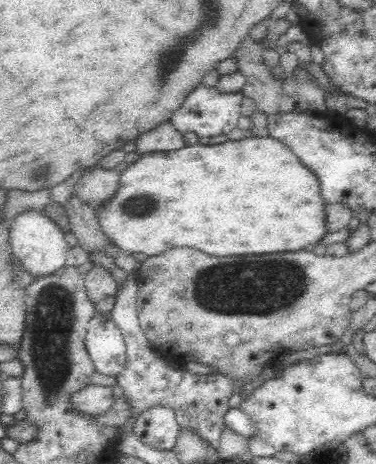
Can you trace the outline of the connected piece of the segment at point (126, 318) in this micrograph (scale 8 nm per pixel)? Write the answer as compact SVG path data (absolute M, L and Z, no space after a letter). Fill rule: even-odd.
M134 273L128 274L125 282L118 286L117 292L114 294L115 297L115 303L113 304L113 308L111 310L111 317L113 318L113 321L115 322L115 325L120 329L120 332L123 334L123 339L125 342L125 349L126 349L126 364L124 364L124 368L122 368L122 372L120 372L120 375L117 375L117 384L124 390L123 397L129 404L129 420L127 423L130 422L131 417L138 417L142 412L146 412L146 410L150 410L150 408L154 408L154 406L162 406L163 408L170 408L174 412L174 415L176 416L176 421L178 421L178 425L182 429L186 429L187 427L190 427L190 429L194 429L194 431L198 431L198 435L200 437L204 437L210 445L214 445L214 447L218 447L220 444L220 438L222 436L222 432L224 428L226 428L226 422L224 422L224 416L226 416L228 410L230 410L229 407L229 398L234 393L234 389L232 389L232 381L228 379L228 377L220 374L220 373L210 373L206 375L194 375L186 370L184 368L180 368L178 365L172 364L170 362L167 362L162 356L159 356L157 351L154 351L154 347L152 347L149 340L146 338L145 332L142 330L142 327L139 323L139 318L137 315L137 302L136 302L136 281L134 277Z

